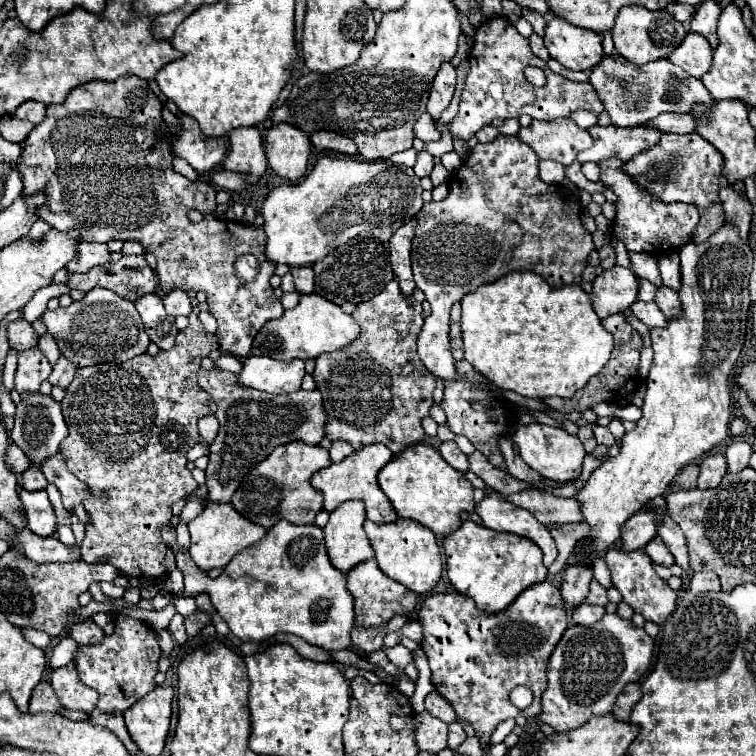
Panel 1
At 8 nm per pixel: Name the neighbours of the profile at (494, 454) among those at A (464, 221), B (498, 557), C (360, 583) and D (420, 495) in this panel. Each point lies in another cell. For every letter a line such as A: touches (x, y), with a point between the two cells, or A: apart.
A: touches (456, 373)
B: apart
C: apart
D: apart

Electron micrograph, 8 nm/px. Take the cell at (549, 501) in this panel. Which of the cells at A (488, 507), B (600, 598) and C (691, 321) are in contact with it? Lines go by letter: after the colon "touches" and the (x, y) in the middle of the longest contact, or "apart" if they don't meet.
A: touches (535, 517)
B: apart
C: touches (579, 507)

